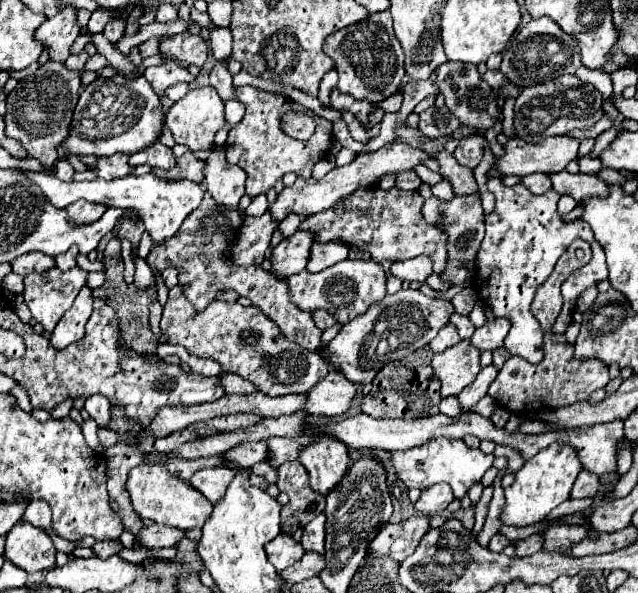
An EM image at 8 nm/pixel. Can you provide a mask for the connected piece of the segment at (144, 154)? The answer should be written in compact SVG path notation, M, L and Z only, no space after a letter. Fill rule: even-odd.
M156 141L154 145L138 151L138 153L132 153L128 163L132 167L136 165L150 165L152 169L154 167L160 167L160 169L172 169L174 167L174 153L172 149L164 147L160 141Z

